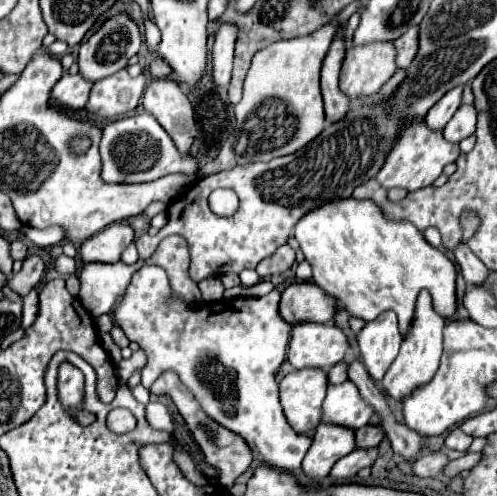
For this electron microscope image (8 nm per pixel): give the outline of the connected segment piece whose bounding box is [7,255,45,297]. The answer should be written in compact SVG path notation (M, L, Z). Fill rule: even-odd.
M29 255L25 261L23 261L23 269L15 275L9 277L9 287L19 293L21 297L25 297L43 277L45 273L45 261L39 257L39 255Z

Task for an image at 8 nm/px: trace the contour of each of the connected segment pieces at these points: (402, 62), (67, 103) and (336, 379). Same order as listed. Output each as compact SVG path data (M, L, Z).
M411 27L411 31L403 33L395 39L397 47L397 67L409 67L411 59L415 59L415 51L419 49L419 27Z
M65 73L57 81L57 85L53 87L51 95L57 99L57 103L61 103L61 107L83 109L87 99L89 99L91 87L93 87L93 83L83 79L83 75L79 75L79 73L69 75L69 73Z
M337 363L329 369L329 383L343 383L347 381L347 363Z

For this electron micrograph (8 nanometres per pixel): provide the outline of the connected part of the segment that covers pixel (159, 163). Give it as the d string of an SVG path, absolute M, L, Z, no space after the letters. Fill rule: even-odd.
M149 113L111 121L103 129L101 159L103 159L101 177L107 183L147 183L171 173L183 173L183 175L199 173L197 157L193 157L191 153L183 155L175 147L173 139L165 133L165 129L157 123L157 119L151 117Z

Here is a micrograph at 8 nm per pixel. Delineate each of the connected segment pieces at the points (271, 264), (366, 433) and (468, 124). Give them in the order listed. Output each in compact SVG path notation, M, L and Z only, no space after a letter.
M283 245L283 247L279 247L271 257L263 259L263 261L257 265L257 273L259 273L261 279L265 279L265 277L271 277L271 275L275 275L275 273L287 271L293 263L295 263L295 251L293 251L289 245Z
M365 425L361 427L359 431L355 431L355 441L357 441L357 447L377 447L385 437L385 431L383 427L379 425Z
M461 105L451 121L443 129L443 137L451 143L461 143L465 137L475 133L475 123L477 123L477 113L473 105Z

